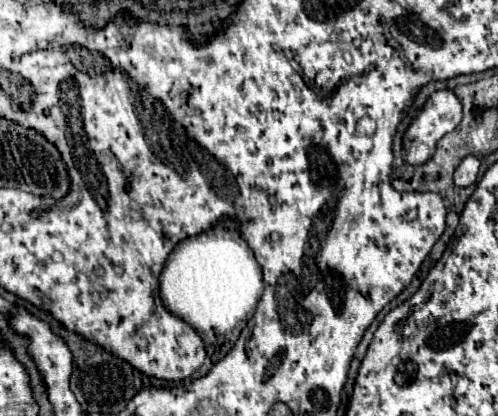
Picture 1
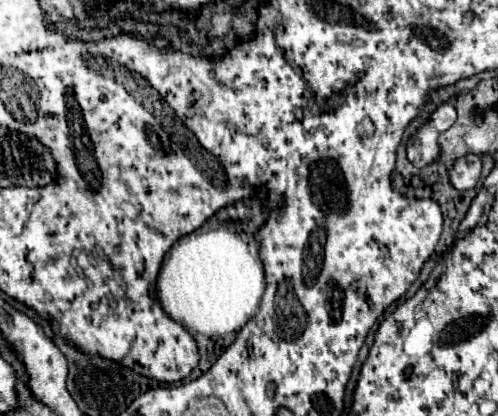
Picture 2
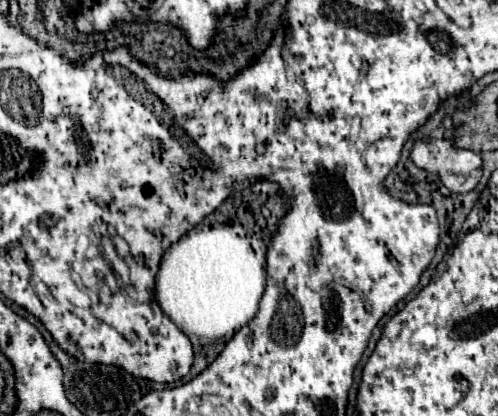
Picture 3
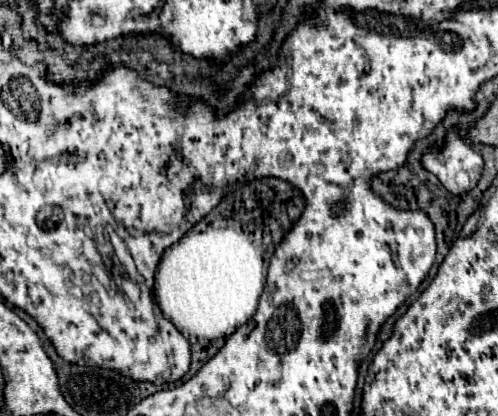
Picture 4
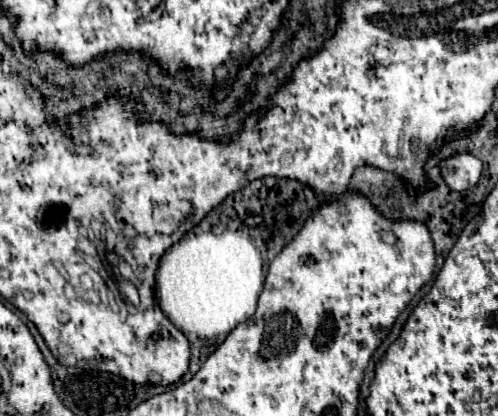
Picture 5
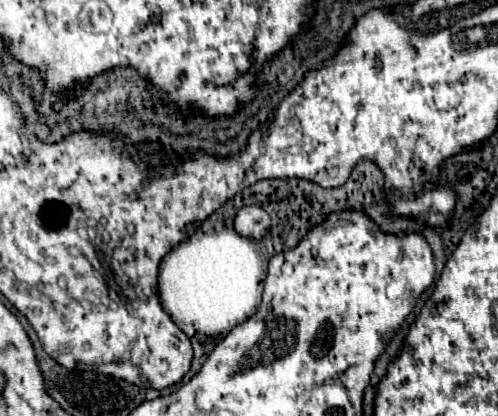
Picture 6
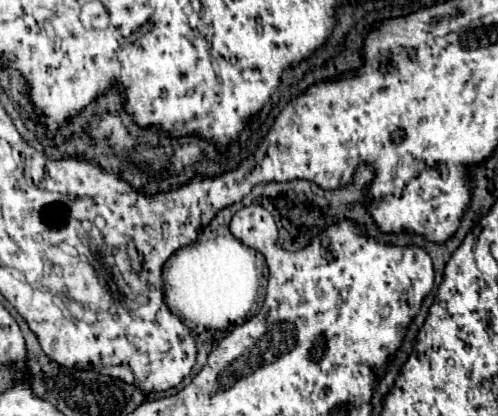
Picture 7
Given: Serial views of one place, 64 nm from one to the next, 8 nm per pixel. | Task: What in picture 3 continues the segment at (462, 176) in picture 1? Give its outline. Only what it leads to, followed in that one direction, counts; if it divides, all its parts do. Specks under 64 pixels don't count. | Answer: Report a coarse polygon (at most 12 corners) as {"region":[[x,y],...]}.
{"region":[[418,140],[412,160],[452,192],[482,176],[480,154],[452,140]]}

